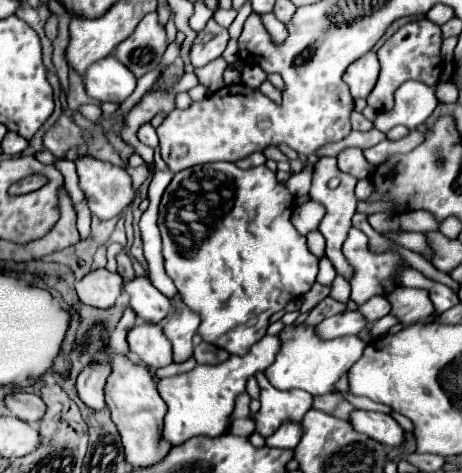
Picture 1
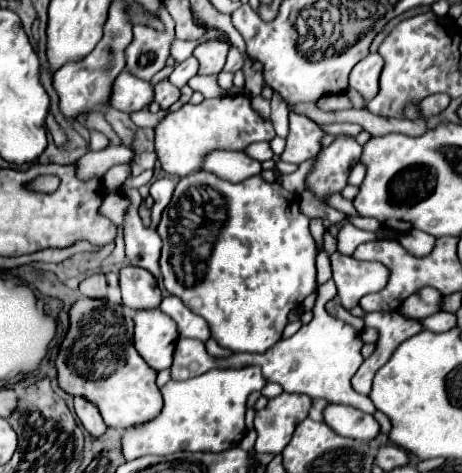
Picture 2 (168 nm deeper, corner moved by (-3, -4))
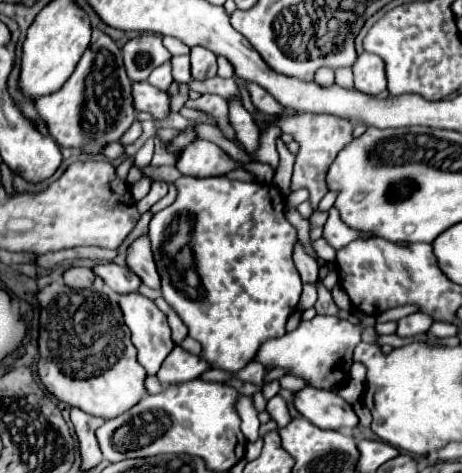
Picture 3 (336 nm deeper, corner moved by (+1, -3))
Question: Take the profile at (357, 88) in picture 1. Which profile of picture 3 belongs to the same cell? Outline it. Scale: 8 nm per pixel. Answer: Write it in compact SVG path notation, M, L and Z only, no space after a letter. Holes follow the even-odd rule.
M361 53L353 65L353 73L355 73L355 89L367 95L379 95L381 91L387 89L385 63L379 55Z

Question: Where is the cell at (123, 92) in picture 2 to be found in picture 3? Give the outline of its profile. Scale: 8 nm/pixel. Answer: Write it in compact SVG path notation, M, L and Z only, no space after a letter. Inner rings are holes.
M147 81L133 83L135 111L151 113L153 121L165 121L171 113L171 99L165 91L149 85Z

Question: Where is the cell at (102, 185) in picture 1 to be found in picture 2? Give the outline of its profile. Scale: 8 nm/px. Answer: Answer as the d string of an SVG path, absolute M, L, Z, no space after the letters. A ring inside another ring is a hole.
M123 190L121 196L129 200L129 208L125 212L125 222L123 222L127 262L149 270L153 276L161 276L161 272L159 272L161 238L157 232L147 230L141 224L139 204L143 202L143 198L137 190Z

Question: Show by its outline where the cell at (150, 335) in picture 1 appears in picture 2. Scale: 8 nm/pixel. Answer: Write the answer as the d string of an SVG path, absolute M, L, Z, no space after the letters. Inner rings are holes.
M159 308L139 310L135 314L135 348L153 370L171 368L177 344L177 326Z

